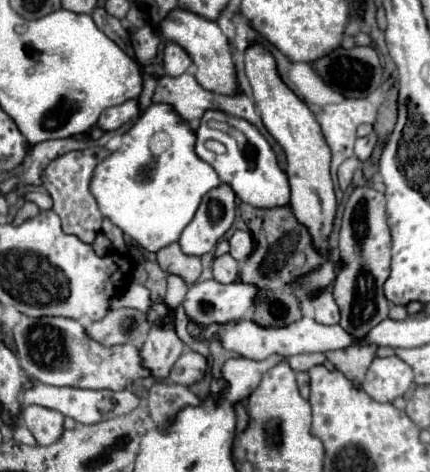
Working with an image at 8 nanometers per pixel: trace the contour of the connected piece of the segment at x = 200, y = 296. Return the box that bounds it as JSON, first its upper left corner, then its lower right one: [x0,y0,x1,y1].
[183,279,257,327]

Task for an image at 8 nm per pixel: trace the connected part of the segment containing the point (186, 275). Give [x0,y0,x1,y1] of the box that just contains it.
[157,243,201,287]

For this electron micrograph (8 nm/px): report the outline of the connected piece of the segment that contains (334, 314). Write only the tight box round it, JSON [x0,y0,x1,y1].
[311,289,339,325]

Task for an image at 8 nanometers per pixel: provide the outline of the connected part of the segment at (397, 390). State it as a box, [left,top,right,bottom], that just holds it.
[361,357,413,403]

